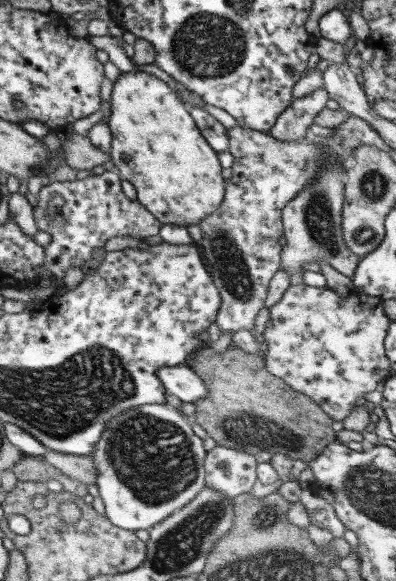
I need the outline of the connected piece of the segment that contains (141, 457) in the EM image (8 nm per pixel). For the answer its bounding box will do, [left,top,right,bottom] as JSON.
[92,404,208,531]

